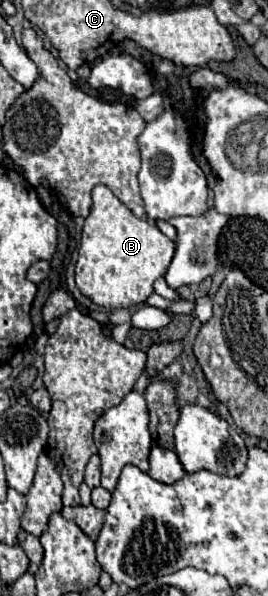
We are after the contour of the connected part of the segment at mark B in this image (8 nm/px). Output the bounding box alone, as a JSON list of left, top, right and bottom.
[75,185,175,307]

